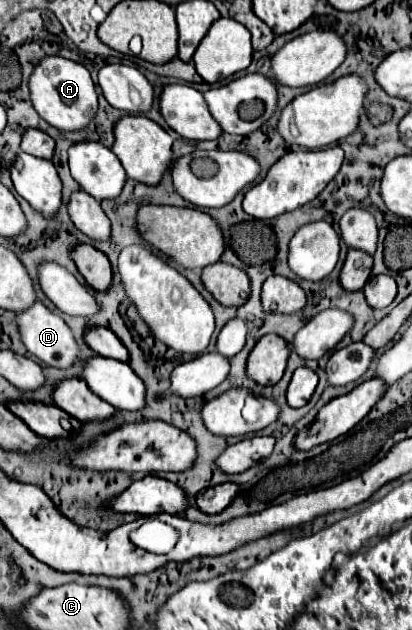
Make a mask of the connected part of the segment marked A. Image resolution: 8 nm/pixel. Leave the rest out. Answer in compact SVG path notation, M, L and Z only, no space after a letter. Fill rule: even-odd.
M45 56L29 78L31 102L37 114L59 130L81 130L97 112L97 90L89 76L89 70L73 60L61 56Z

